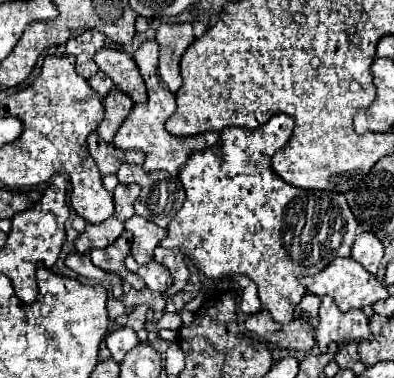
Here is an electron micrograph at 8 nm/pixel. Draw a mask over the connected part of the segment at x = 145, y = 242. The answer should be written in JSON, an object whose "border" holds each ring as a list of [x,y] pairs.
{"border":[[[132,216],[126,224],[126,230],[132,232],[132,256],[138,264],[148,264],[154,258],[154,248],[160,244],[160,240],[166,236],[164,228],[158,228],[154,222],[142,218],[142,216]]]}

